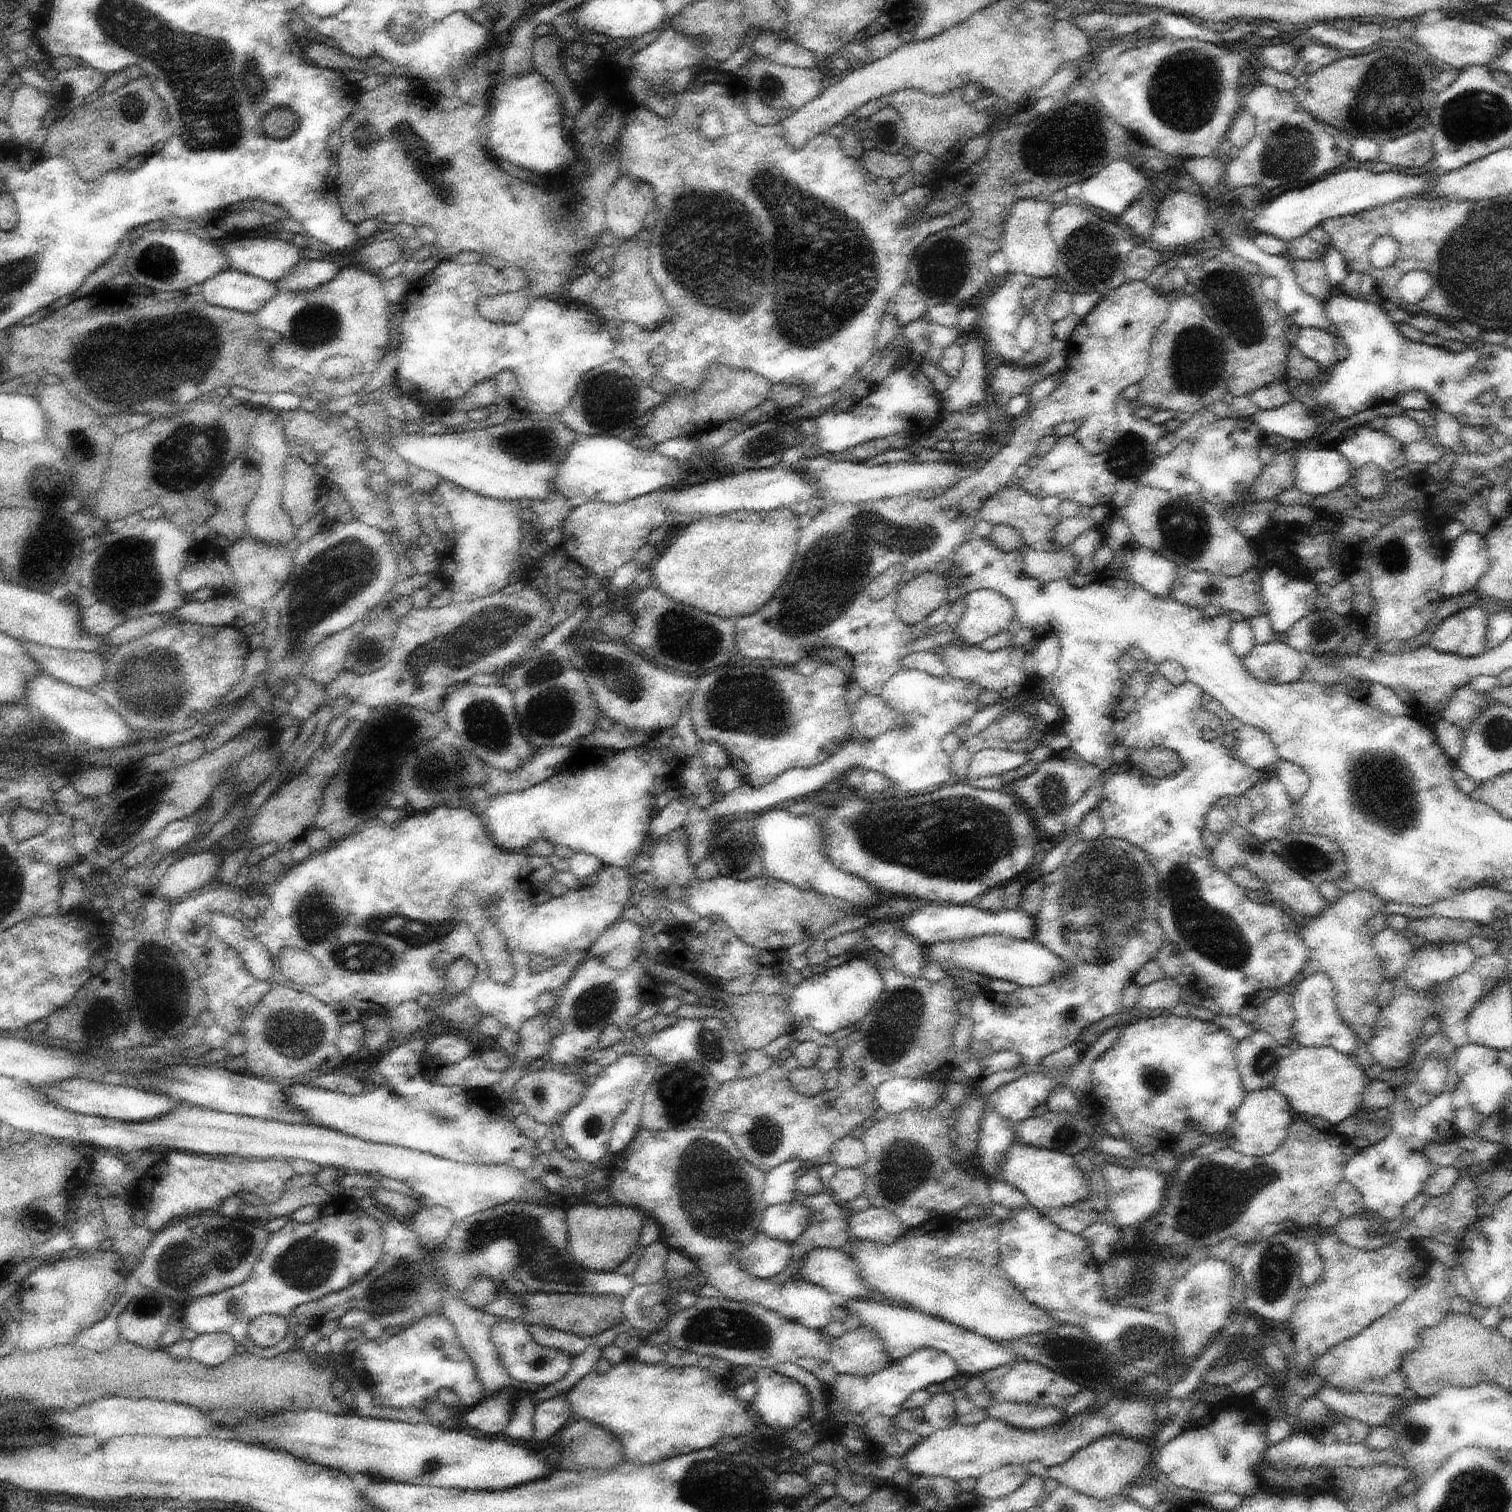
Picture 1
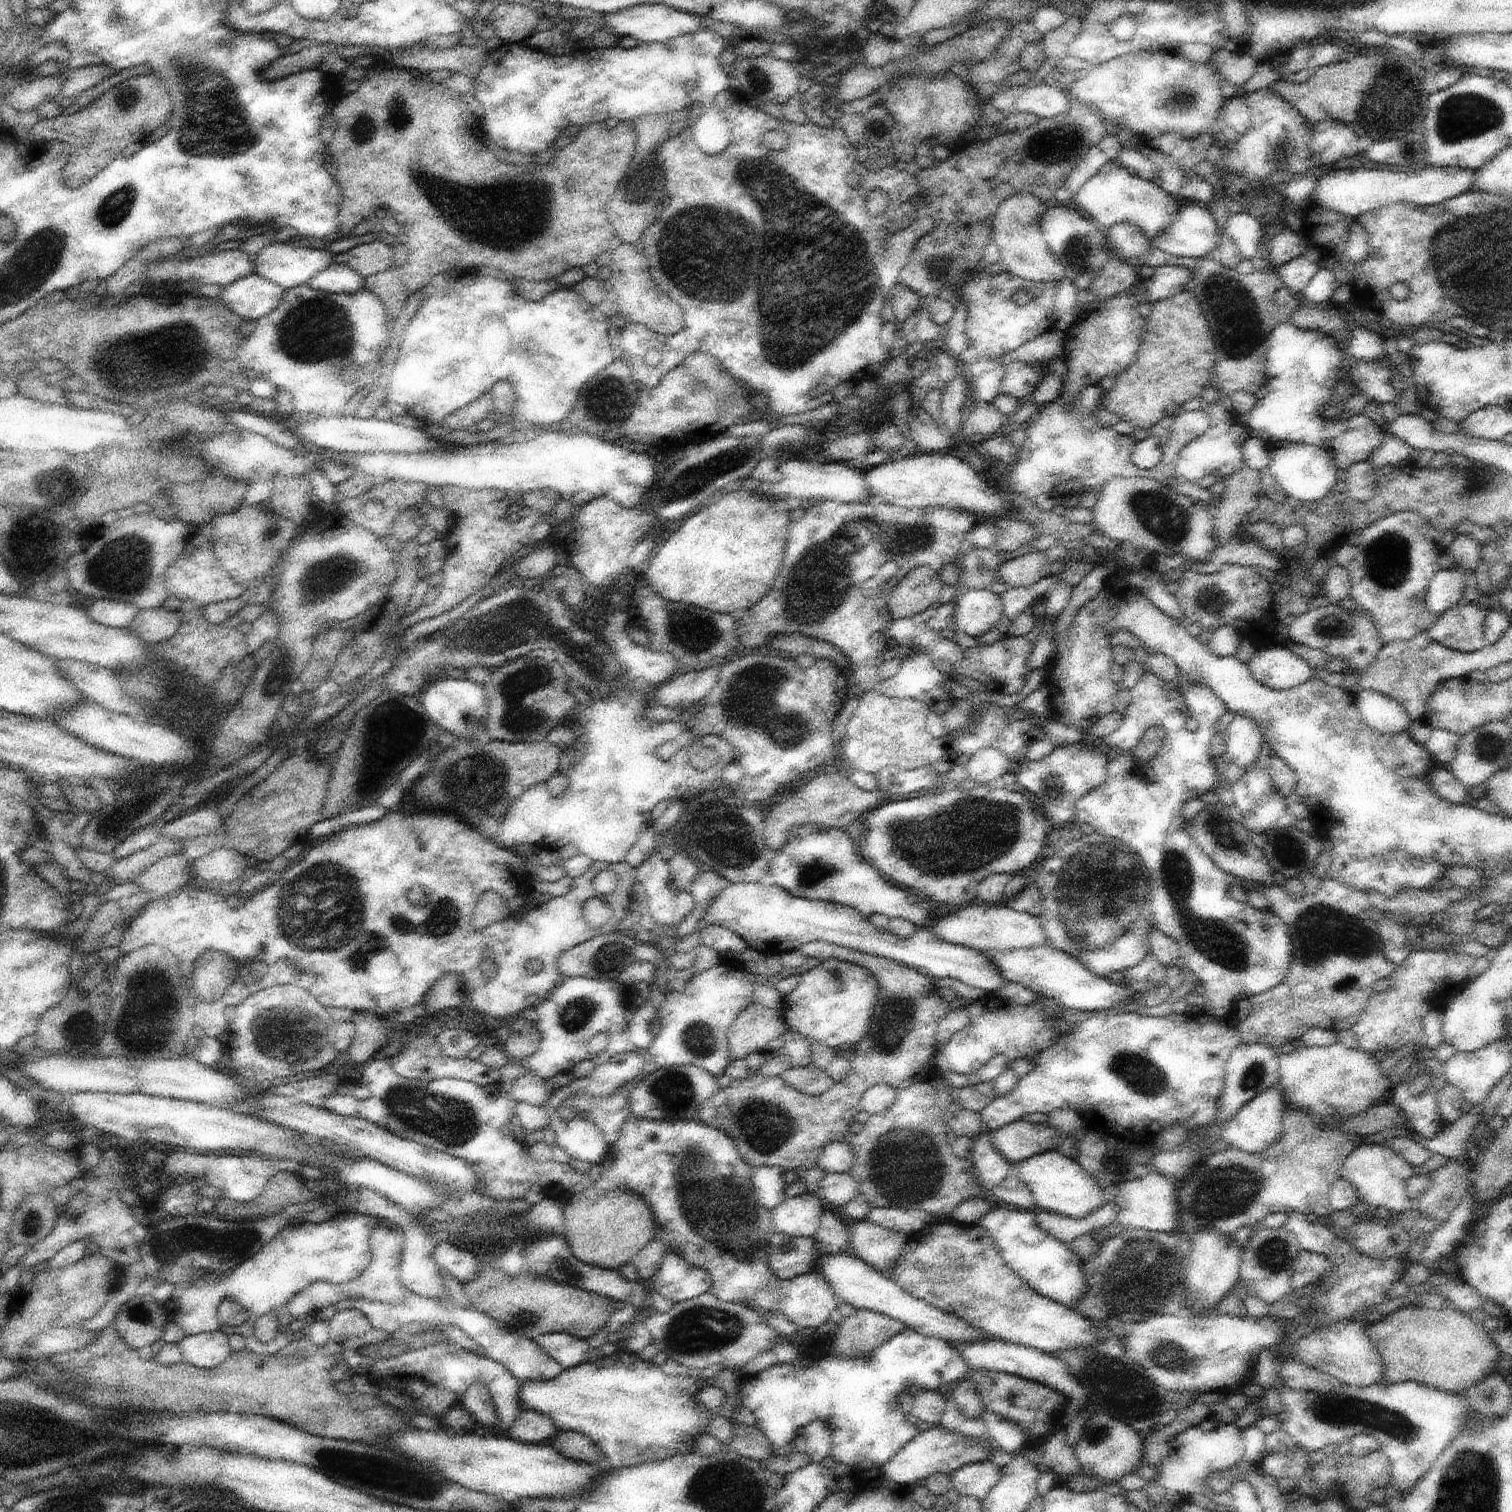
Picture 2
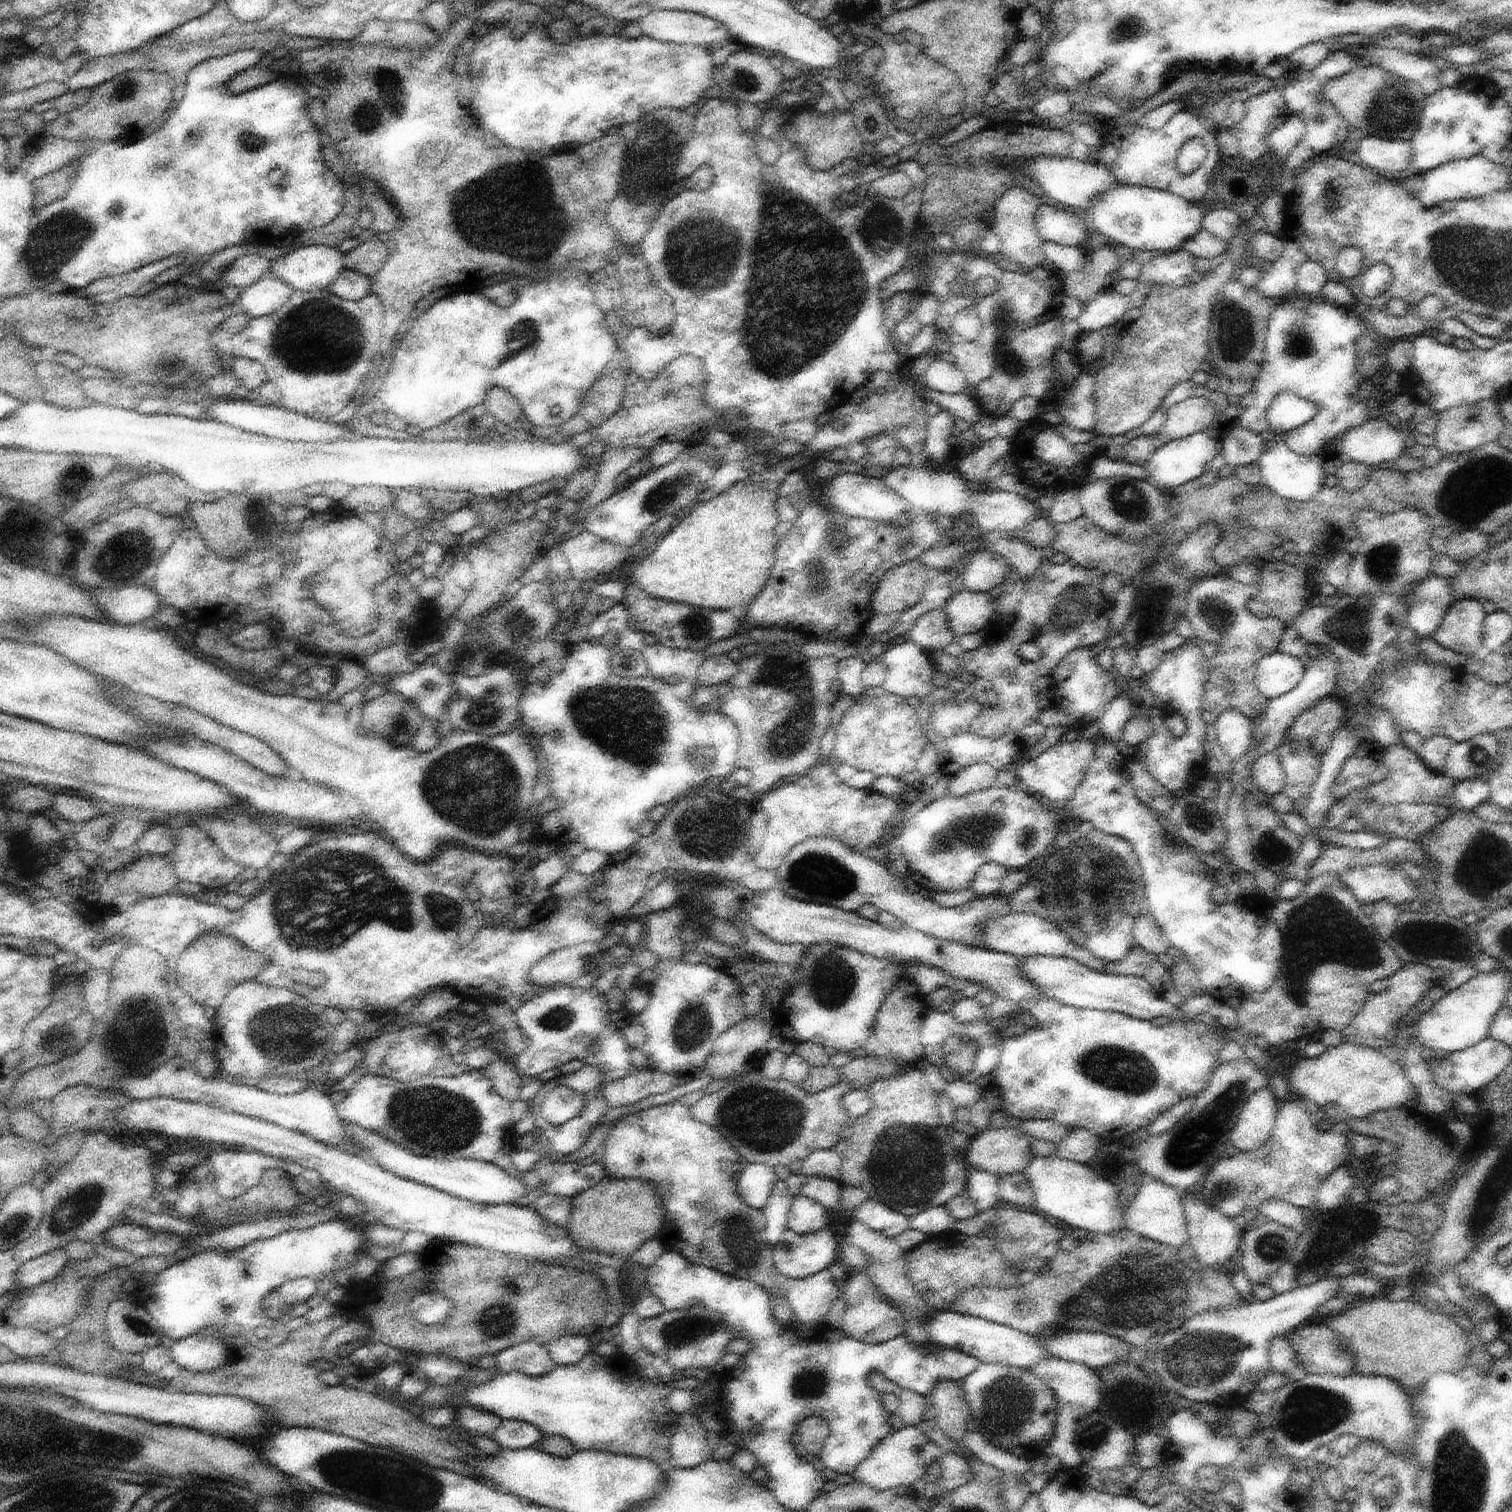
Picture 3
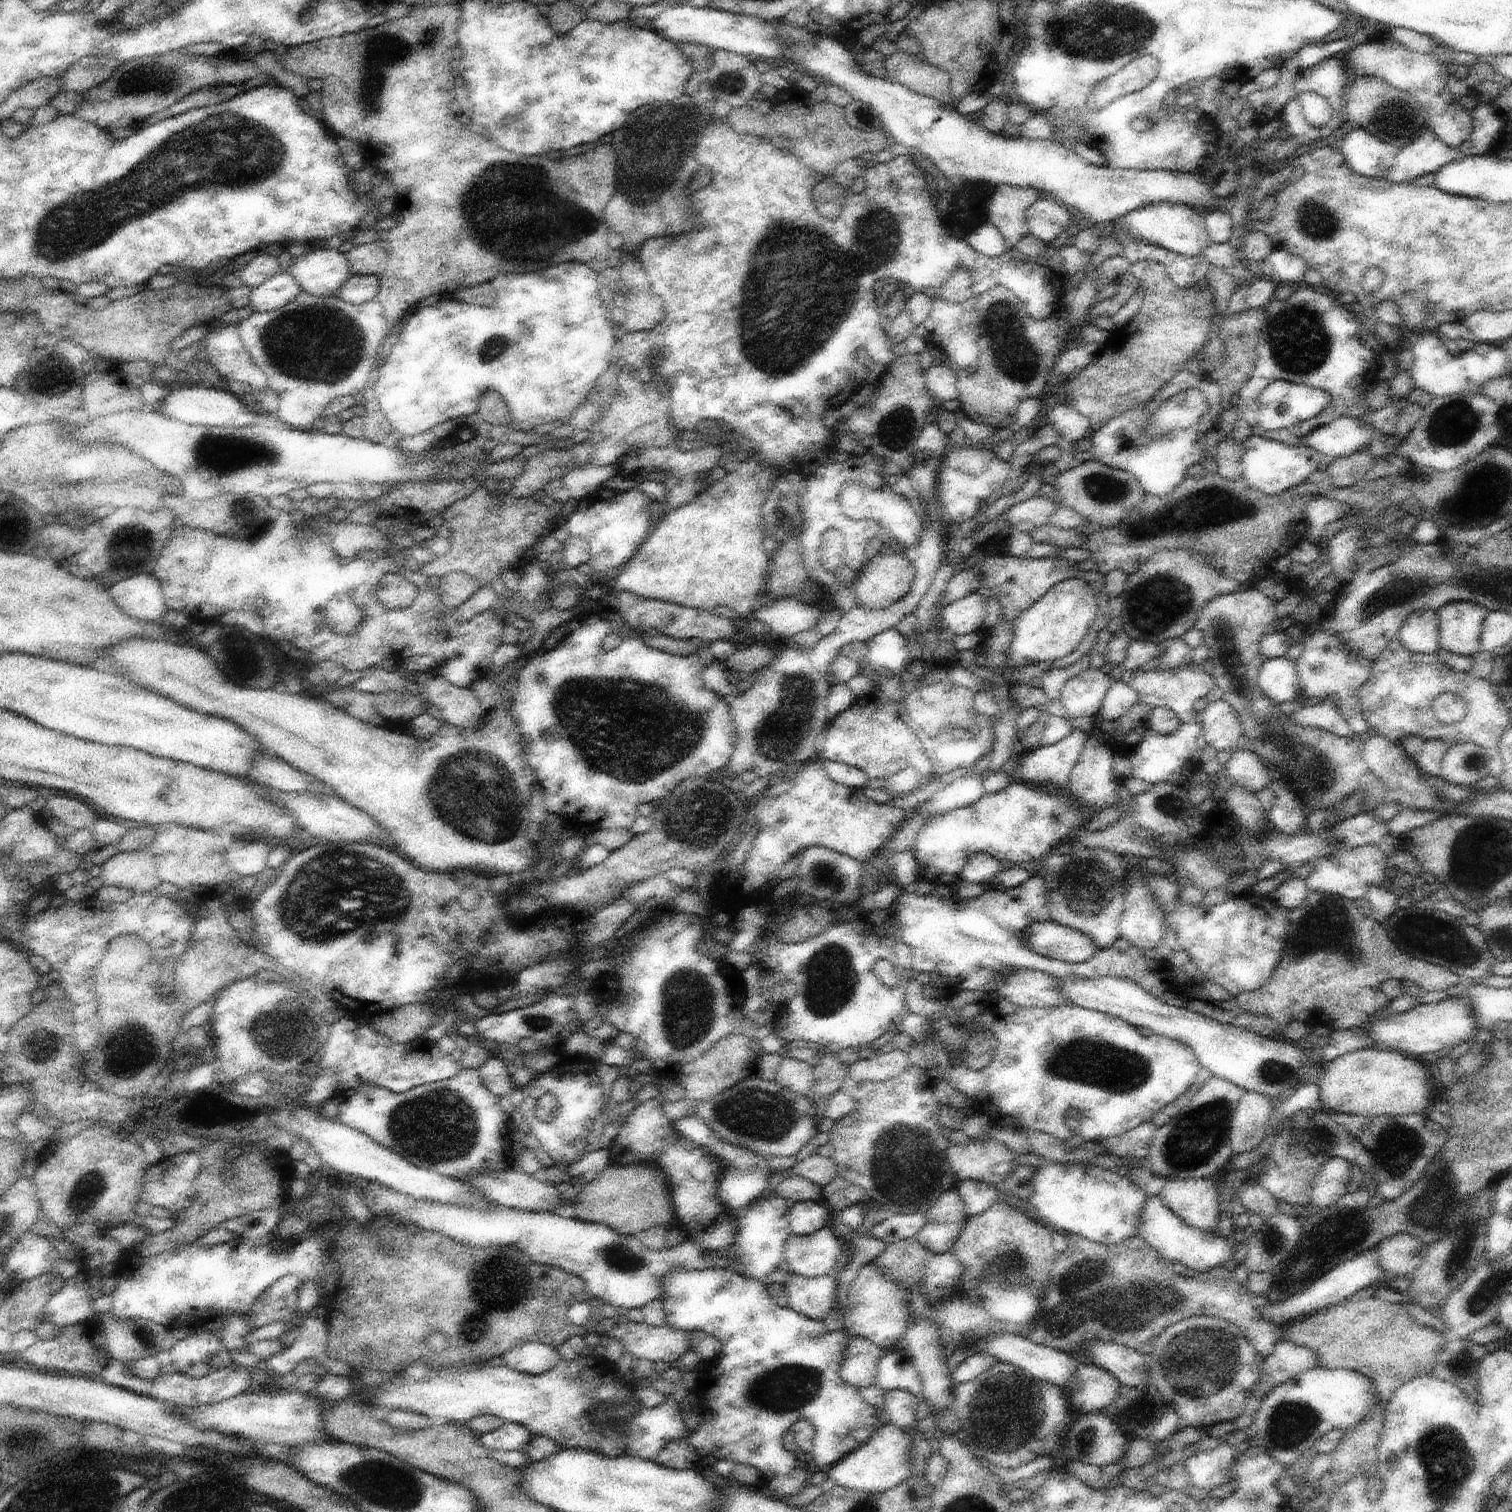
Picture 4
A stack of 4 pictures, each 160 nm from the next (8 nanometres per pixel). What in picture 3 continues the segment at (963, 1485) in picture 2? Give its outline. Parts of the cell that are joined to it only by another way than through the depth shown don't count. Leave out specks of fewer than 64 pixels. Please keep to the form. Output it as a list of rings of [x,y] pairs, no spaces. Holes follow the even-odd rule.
[[[944,1451],[937,1487],[942,1492],[954,1490],[972,1480],[972,1468],[967,1459],[955,1452]]]

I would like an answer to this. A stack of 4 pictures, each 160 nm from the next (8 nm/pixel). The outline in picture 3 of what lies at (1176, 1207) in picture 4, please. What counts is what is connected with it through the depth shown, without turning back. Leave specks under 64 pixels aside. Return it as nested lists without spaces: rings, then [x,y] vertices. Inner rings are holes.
[[[1182,1194],[1181,1197],[1189,1231],[1190,1250],[1194,1252],[1192,1256],[1196,1256],[1202,1268],[1225,1267],[1226,1264],[1230,1264],[1234,1255],[1240,1250],[1244,1231],[1237,1227],[1233,1218],[1224,1216],[1220,1210],[1206,1204],[1200,1196]]]

